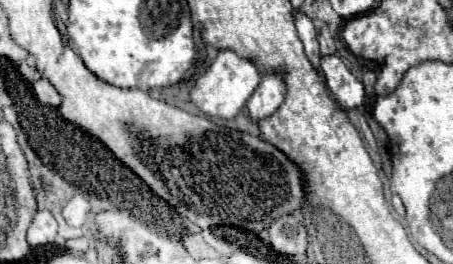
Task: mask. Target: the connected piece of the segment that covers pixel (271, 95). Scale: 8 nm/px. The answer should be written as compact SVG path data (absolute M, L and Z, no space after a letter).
M279 74L263 76L261 84L253 92L253 96L247 102L249 118L259 122L263 118L269 118L285 100L285 82Z

